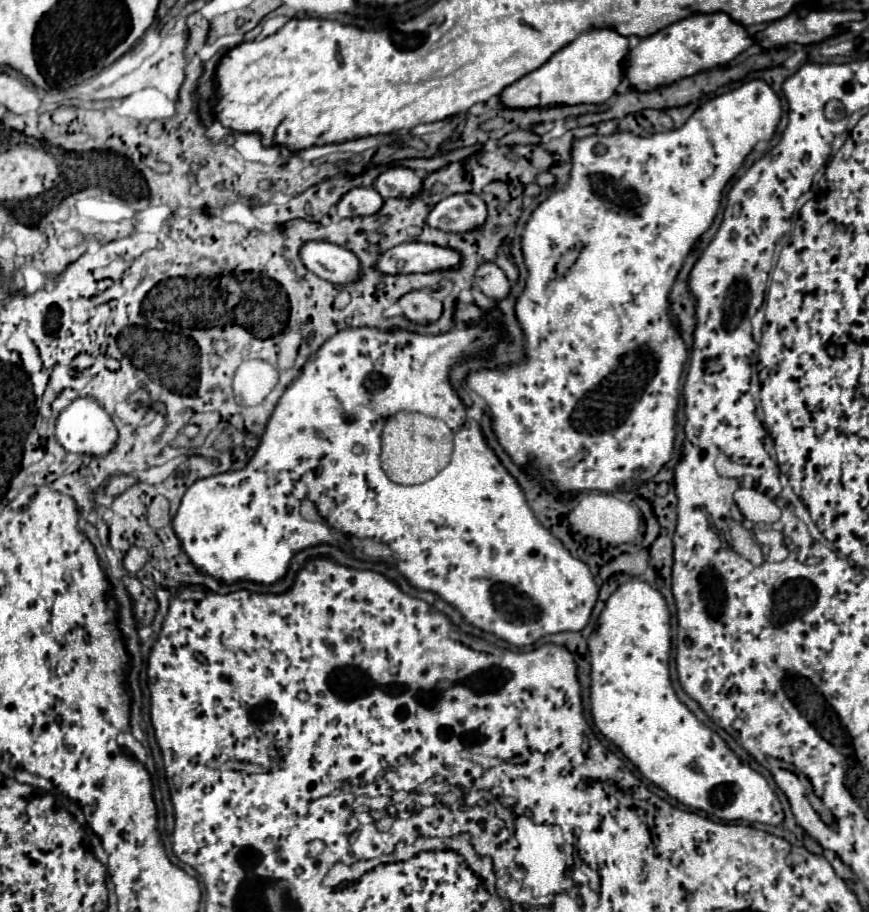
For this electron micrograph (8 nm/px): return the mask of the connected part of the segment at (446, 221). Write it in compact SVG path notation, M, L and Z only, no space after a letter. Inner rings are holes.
M471 192L443 198L427 216L431 228L443 232L467 232L481 226L487 218L485 202Z

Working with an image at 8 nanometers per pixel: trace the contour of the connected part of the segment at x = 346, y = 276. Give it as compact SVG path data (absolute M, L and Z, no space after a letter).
M309 240L299 250L303 264L333 284L347 284L359 276L359 260L345 246L325 242L325 240Z

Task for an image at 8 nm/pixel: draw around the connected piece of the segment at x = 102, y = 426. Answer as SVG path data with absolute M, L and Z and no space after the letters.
M77 396L61 414L57 416L55 422L55 438L57 442L67 450L75 454L93 454L101 456L109 452L117 440L117 428L111 420L111 416L105 412L105 408L91 396Z

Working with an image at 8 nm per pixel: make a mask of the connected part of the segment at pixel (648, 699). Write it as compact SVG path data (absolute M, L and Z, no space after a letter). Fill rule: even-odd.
M637 578L619 586L605 604L605 610L599 616L599 626L589 638L591 654L591 716L599 732L617 744L621 752L649 778L655 786L663 788L677 802L713 814L721 820L747 820L761 822L771 826L783 824L781 802L775 796L769 782L753 772L753 768L741 762L725 740L707 728L697 716L677 698L671 678L669 678L669 650L671 634L669 624L671 616L665 604L665 598L659 590L651 588L647 582ZM689 762L697 762L707 774L691 774Z

